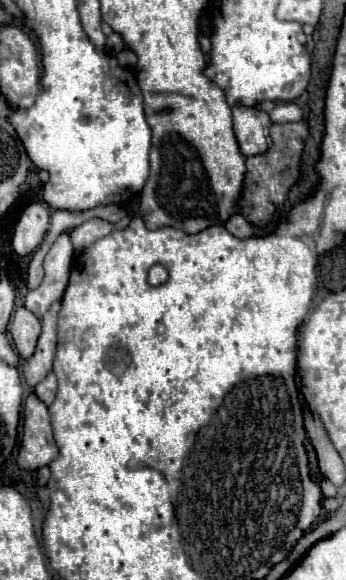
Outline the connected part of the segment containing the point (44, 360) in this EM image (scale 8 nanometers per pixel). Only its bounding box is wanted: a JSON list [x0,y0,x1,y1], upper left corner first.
[23,301,59,387]

